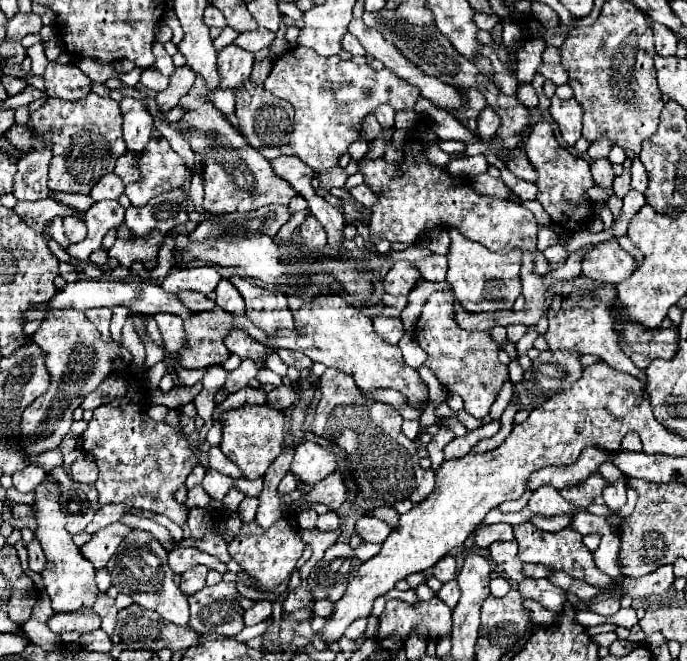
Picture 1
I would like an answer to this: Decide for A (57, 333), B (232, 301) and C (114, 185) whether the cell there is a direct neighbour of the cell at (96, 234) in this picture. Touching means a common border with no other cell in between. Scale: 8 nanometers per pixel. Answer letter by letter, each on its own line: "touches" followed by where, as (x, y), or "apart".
A: apart
B: apart
C: touches (105, 200)

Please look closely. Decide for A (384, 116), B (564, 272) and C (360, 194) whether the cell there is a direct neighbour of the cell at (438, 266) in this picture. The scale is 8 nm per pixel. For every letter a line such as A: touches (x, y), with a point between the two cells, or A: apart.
A: apart
B: apart
C: apart

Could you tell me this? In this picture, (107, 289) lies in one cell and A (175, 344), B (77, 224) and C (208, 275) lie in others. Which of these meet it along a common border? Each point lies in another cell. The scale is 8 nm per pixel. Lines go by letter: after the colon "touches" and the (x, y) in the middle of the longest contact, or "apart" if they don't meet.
A: touches (169, 312)
B: apart
C: touches (166, 290)

